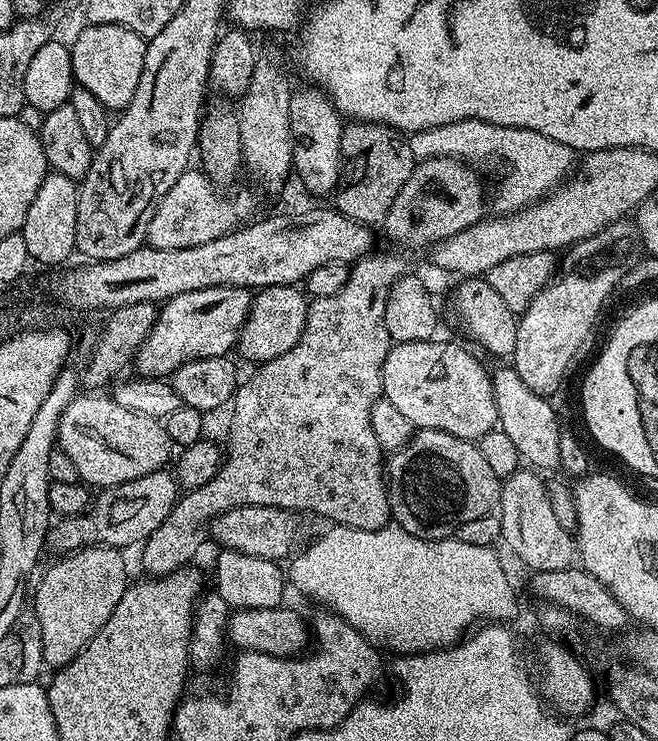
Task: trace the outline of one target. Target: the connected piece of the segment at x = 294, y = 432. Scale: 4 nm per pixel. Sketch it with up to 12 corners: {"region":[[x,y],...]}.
{"region":[[369,254],[230,405],[218,474],[139,549],[191,565],[242,506],[389,527],[370,426],[409,268]]}

